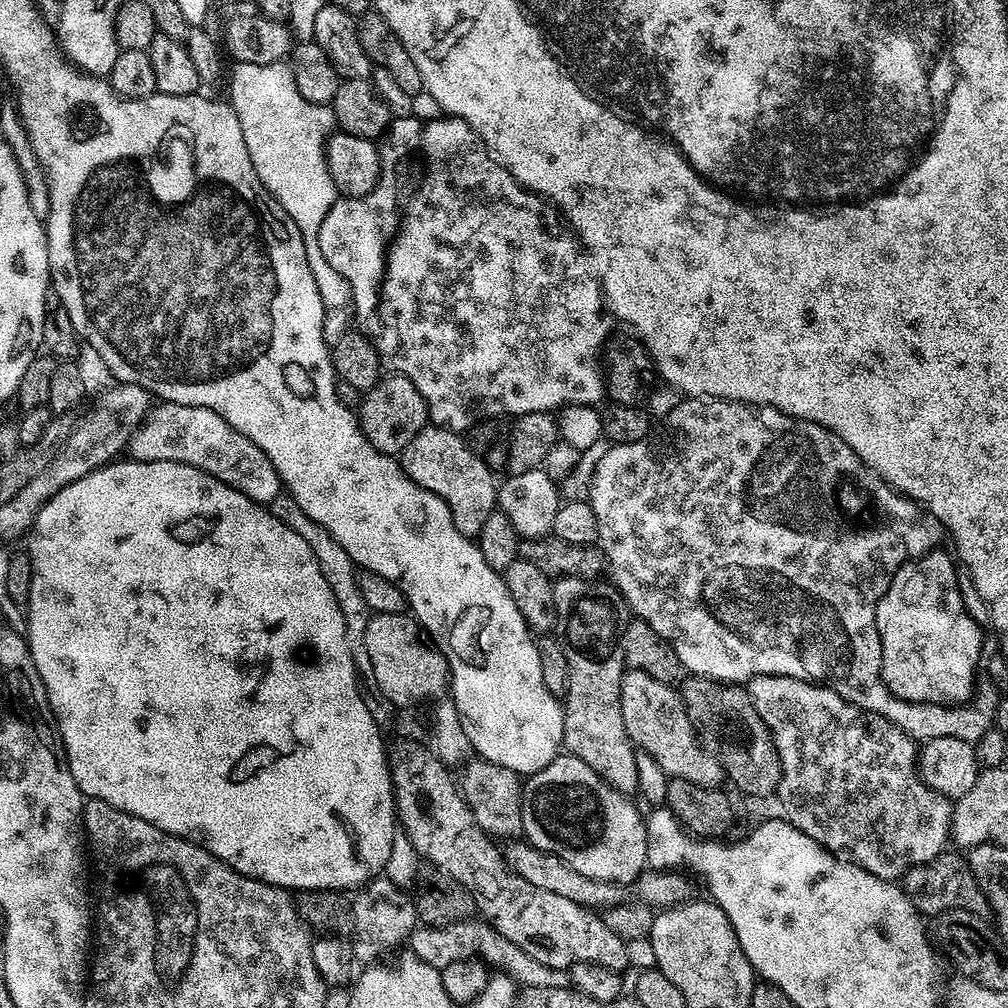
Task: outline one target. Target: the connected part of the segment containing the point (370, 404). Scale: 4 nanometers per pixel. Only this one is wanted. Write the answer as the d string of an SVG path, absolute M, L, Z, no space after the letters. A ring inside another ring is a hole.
M385 375L369 392L363 393L361 400L364 401L358 407L358 419L364 437L370 446L390 457L403 452L405 446L429 423L428 408L422 394L405 376Z

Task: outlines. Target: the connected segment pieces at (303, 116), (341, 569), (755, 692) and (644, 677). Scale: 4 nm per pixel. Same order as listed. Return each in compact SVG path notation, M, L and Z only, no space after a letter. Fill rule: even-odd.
M246 62L237 63L235 67L230 103L242 128L250 162L268 193L283 206L290 218L294 218L304 239L306 262L314 274L324 307L348 308L348 283L330 262L326 262L320 245L320 227L338 199L336 184L324 161L326 137L334 128L331 107L306 102L306 98L298 94L298 86L294 86L294 74L287 63Z
M281 494L273 498L270 511L283 524L290 526L290 530L294 530L294 534L306 538L306 546L310 546L310 550L314 550L314 558L318 558L318 566L322 570L326 582L330 582L330 590L334 590L334 598L338 598L338 606L342 610L342 618L346 626L346 646L350 650L350 658L361 677L371 678L374 674L374 666L370 662L370 654L364 648L364 635L370 609L367 602L364 601L364 595L360 589L357 565L352 563L350 554L346 554L346 550L342 550L342 546L338 546L335 538L318 522L314 522L314 518L310 518L310 514L306 514L306 510L302 510L302 506L298 506L298 502L294 502L292 496Z
M756 676L753 680L747 681L746 687L750 698L754 702L754 710L758 710L762 722L772 734L772 745L776 747L776 758L780 762L778 796L781 796L784 800L789 800L792 804L797 804L800 808L805 808L810 815L816 816L817 822L828 831L826 844L833 853L843 854L845 857L850 858L851 863L860 865L870 874L892 882L897 878L903 877L904 873L914 865L925 864L945 851L946 845L950 840L952 804L945 797L937 796L935 792L921 784L915 775L907 776L896 765L896 760L888 753L887 746L864 725L863 718L865 719L865 717L862 715L861 709L846 703L837 692L831 692L829 688L819 684L808 684L805 680L795 680L789 676Z
M642 670L625 671L624 677L620 679L620 701L626 734L643 755L662 766L667 776L707 788L721 787L720 780L725 779L724 768L715 758L708 756L696 740L680 695L671 683L654 678Z

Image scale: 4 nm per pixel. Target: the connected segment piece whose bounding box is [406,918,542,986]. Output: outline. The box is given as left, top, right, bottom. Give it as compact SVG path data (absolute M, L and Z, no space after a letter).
M480 918L460 920L457 924L447 924L445 928L418 926L408 937L406 944L407 947L412 947L409 948L411 955L418 957L432 968L442 969L459 960L475 958L489 969L512 977L517 985L536 986L541 983L542 965L534 958L530 958L530 954L526 954L524 949L510 942L510 938L502 938L498 930L494 930L491 924Z

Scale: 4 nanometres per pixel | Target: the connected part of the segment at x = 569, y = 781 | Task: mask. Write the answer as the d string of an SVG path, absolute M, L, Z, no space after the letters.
M561 754L542 770L531 773L522 791L522 833L523 839L538 850L562 858L578 874L591 880L604 880L613 886L628 886L645 871L648 862L648 829L645 817L636 813L633 801L615 792L600 775L577 756Z

